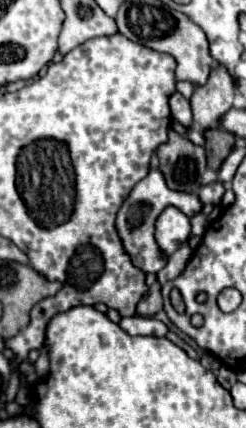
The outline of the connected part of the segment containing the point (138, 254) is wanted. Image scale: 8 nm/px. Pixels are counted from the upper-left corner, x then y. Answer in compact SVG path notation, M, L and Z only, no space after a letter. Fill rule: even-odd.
M151 170L139 184L135 184L135 188L131 190L131 194L127 196L127 200L123 202L123 206L119 208L117 212L117 222L115 222L115 228L117 228L117 234L121 238L121 244L123 244L123 250L125 254L131 258L131 262L143 270L145 274L157 274L165 264L167 260L161 256L159 252L159 246L155 242L155 220L159 218L159 214L169 208L169 206L175 206L177 210L181 210L185 216L193 216L201 210L201 200L193 194L187 194L187 192L177 192L177 190L171 190L167 188L165 184L165 178L159 170Z

